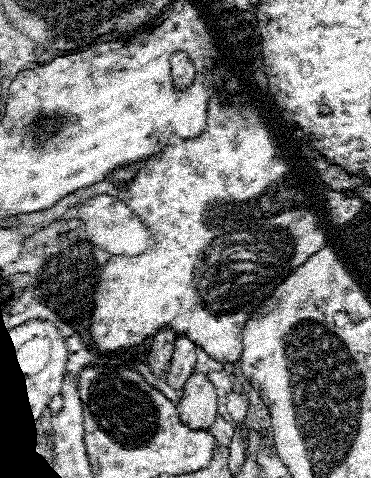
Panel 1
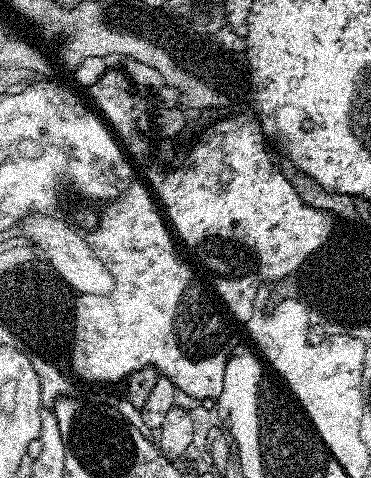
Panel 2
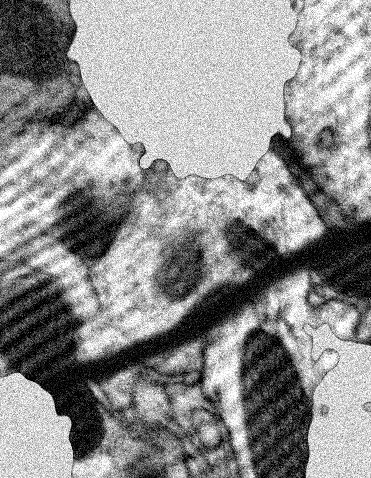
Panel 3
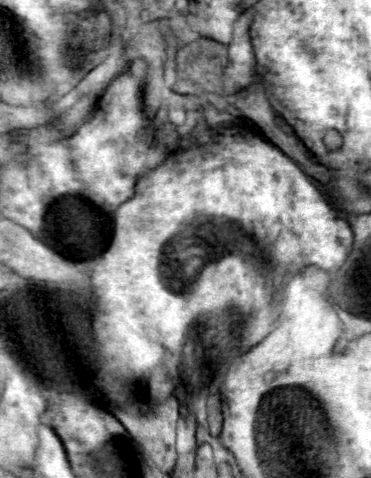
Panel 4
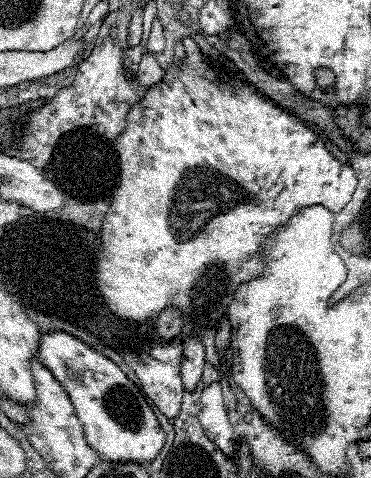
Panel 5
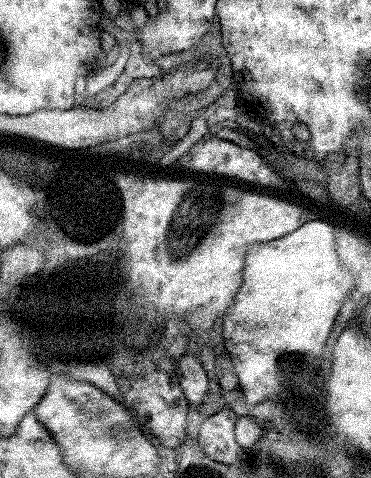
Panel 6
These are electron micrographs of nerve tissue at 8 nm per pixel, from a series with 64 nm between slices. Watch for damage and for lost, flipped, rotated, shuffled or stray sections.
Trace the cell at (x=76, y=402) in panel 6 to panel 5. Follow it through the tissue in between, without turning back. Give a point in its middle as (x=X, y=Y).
(x=121, y=423)

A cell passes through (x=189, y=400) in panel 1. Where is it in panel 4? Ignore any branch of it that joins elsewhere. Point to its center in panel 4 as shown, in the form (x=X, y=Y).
(x=186, y=428)

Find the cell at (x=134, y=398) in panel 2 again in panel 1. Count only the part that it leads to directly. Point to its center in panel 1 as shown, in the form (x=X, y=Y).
(x=161, y=350)

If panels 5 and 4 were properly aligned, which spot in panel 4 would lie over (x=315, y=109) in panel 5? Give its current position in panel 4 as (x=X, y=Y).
(x=319, y=165)

